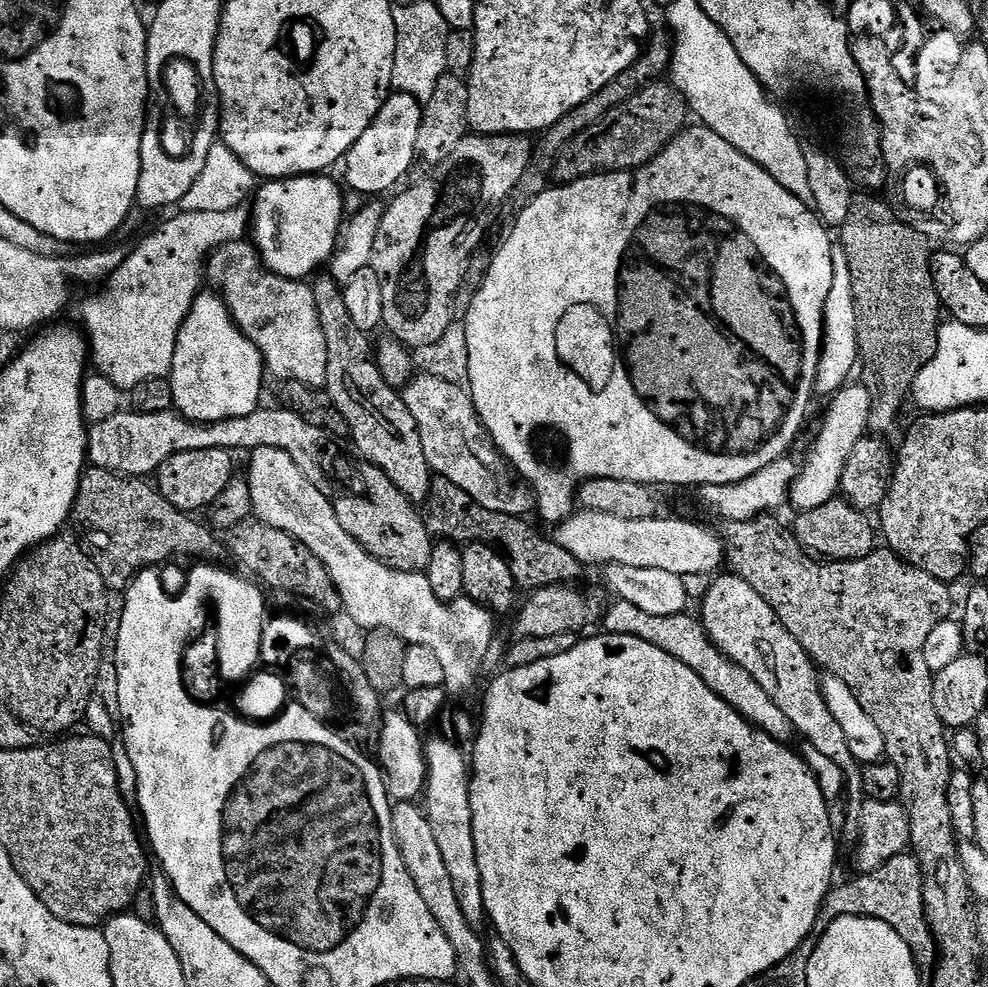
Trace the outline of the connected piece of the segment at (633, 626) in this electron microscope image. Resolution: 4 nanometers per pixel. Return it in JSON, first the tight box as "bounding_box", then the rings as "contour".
{"bounding_box":[602,600,798,745],"contour":[[[616,600],[613,605],[613,608],[611,605],[607,609],[602,621],[603,631],[607,635],[622,634],[642,638],[642,642],[650,642],[650,646],[666,650],[670,658],[678,658],[682,666],[690,666],[690,670],[694,670],[694,674],[698,674],[698,678],[702,678],[702,682],[706,682],[706,686],[710,686],[710,690],[714,690],[714,694],[718,694],[722,702],[742,714],[742,718],[746,718],[755,728],[762,730],[779,744],[791,745],[792,739],[797,739],[798,733],[790,718],[786,718],[786,714],[782,714],[782,710],[774,706],[770,694],[766,694],[766,690],[762,690],[762,686],[758,686],[758,682],[754,682],[754,678],[750,678],[750,674],[746,674],[742,666],[718,651],[706,634],[703,623],[695,615],[688,616],[684,612],[669,616],[646,614],[646,610],[638,610],[638,606],[630,606],[630,602],[625,600]]]}

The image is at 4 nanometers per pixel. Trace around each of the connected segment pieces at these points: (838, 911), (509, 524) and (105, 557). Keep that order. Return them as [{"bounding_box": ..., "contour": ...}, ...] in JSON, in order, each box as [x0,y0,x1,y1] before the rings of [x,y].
[{"bounding_box":[812,854,936,970],"contour":[[[905,854],[890,858],[886,866],[867,874],[857,875],[857,880],[849,884],[833,887],[820,908],[818,918],[812,927],[813,933],[826,931],[835,919],[843,915],[869,916],[889,923],[900,932],[907,946],[913,952],[913,958],[921,969],[928,970],[936,963],[936,940],[926,918],[924,909],[924,875],[915,856]]]},{"bounding_box":[426,476,586,590],"contour":[[[436,476],[430,486],[430,496],[426,501],[426,523],[428,532],[434,538],[443,538],[457,546],[467,546],[473,542],[478,544],[488,544],[495,548],[497,552],[504,553],[509,564],[512,565],[512,573],[517,585],[521,589],[535,590],[538,588],[549,588],[555,584],[575,585],[576,580],[583,572],[586,572],[585,565],[580,563],[570,550],[566,550],[561,544],[556,543],[555,539],[543,536],[532,524],[527,524],[524,516],[511,516],[510,514],[498,514],[498,510],[486,510],[486,506],[478,506],[466,490],[458,490],[454,482],[446,482],[446,478]]]},{"bounding_box":[74,467,226,593],"contour":[[[85,467],[74,516],[84,523],[83,539],[86,544],[88,539],[94,566],[113,593],[123,593],[139,573],[155,569],[160,566],[156,564],[175,556],[193,556],[196,562],[220,562],[226,556],[225,541],[207,523],[199,524],[199,519],[170,506],[159,488],[144,478]]]}]

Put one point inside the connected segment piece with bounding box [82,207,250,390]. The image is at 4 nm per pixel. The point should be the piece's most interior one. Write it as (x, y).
(132, 330)

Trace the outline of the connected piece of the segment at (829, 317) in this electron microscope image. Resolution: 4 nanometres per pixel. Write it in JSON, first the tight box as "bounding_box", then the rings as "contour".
{"bounding_box":[816,240,859,396],"contour":[[[838,240],[831,246],[831,265],[834,266],[834,279],[827,294],[826,306],[823,308],[823,342],[816,375],[817,395],[832,396],[845,387],[854,368],[859,365],[859,348],[857,346],[857,314],[853,298],[853,280],[850,266],[846,259],[845,247]]]}

